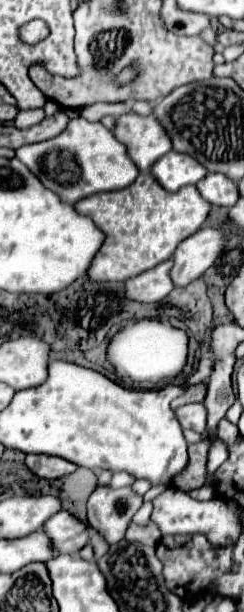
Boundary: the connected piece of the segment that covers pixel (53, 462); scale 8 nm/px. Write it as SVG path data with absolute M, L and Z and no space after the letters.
M27 455L25 465L35 475L45 477L45 479L59 479L59 477L71 475L77 469L77 465L73 465L61 457L53 457L53 455Z

